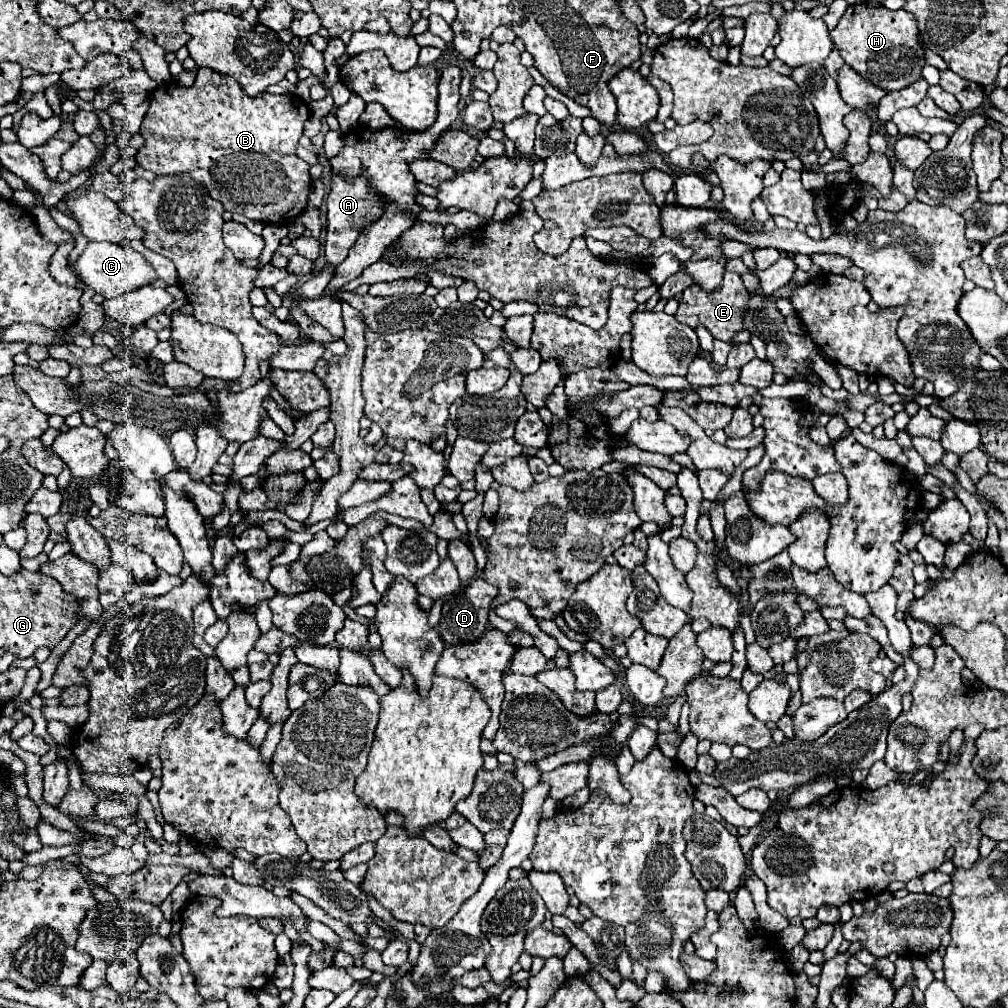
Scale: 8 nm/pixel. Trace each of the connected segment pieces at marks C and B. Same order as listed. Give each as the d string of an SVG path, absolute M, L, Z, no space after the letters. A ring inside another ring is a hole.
M88 242L86 250L80 254L80 258L76 262L70 262L68 268L80 280L84 280L86 286L90 286L94 292L102 294L104 298L114 298L118 294L126 294L156 278L154 268L144 260L144 256L140 252L134 252L126 246L112 244L112 242Z
M198 68L198 74L196 74L196 82L186 88L178 82L166 82L166 84L160 84L154 92L152 92L152 98L150 98L150 108L144 116L144 122L142 122L142 128L140 128L140 134L144 136L144 146L138 150L136 154L136 162L138 166L146 168L146 170L152 170L154 174L188 174L194 182L198 182L202 188L206 188L206 192L222 202L224 210L232 212L232 214L242 214L250 220L256 220L256 222L264 222L264 224L288 224L288 220L296 218L304 208L306 208L306 202L308 202L308 194L312 190L312 182L310 182L310 166L296 154L296 146L298 146L298 138L302 136L302 130L304 130L304 124L306 120L310 118L310 108L306 106L306 102L302 102L298 96L274 96L274 94L260 94L256 98L248 98L242 90L242 86L238 82L234 82L232 78L226 78L218 72L214 72L212 68Z

